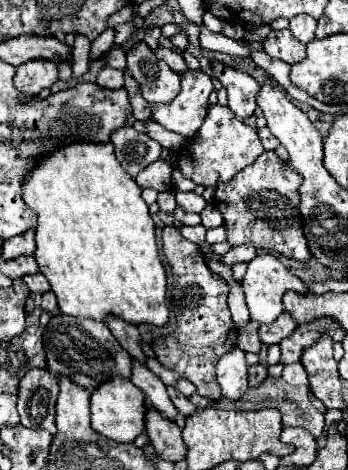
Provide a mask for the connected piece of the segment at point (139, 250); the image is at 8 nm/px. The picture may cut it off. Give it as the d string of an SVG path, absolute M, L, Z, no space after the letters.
M67 142L57 146L55 152L35 158L23 176L23 200L37 212L37 250L33 256L39 272L49 280L63 314L105 320L105 316L113 312L131 324L167 324L167 282L155 242L155 224L141 198L141 188L119 166L111 142L103 146L97 142Z

